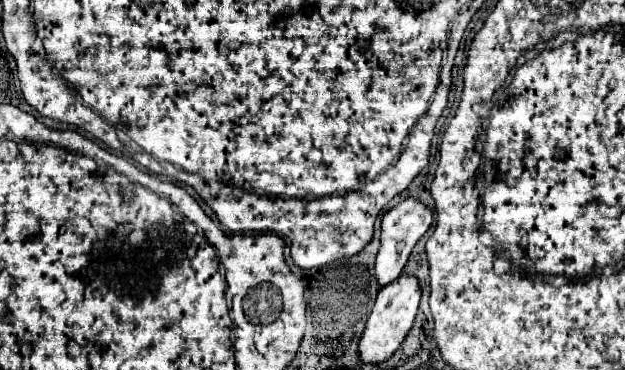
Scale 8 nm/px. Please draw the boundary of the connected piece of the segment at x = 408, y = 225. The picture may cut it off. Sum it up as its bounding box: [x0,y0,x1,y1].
[376,197,432,285]

